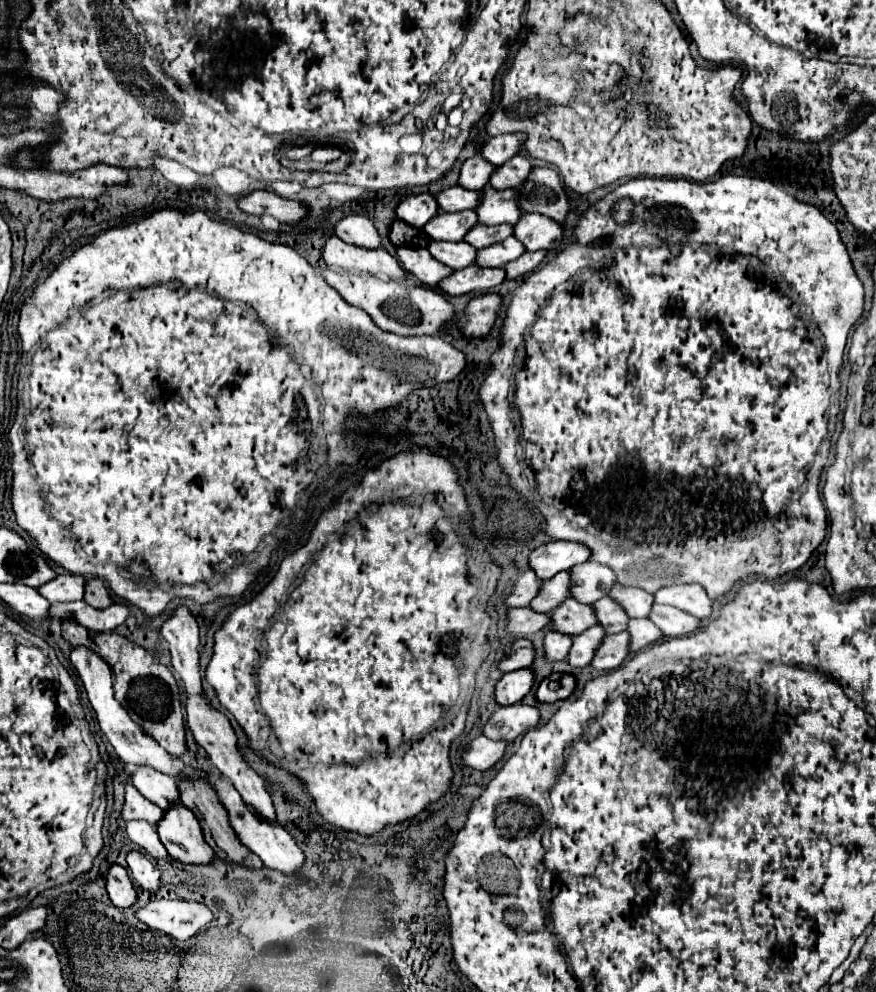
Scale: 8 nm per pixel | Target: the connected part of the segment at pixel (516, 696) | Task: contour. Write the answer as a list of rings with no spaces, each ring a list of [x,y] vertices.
[[[522,668],[504,674],[502,680],[496,684],[496,702],[502,706],[520,702],[534,686],[534,678],[536,674],[532,668]]]

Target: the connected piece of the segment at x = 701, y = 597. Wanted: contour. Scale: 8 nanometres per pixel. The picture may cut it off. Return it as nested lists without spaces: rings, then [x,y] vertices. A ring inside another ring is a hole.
[[[700,584],[688,586],[666,586],[654,594],[656,604],[670,604],[680,610],[686,610],[698,618],[710,618],[714,600],[706,594]]]

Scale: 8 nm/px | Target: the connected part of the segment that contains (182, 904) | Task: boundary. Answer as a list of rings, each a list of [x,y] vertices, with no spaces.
[[[154,900],[138,910],[136,916],[148,928],[174,936],[176,940],[192,938],[214,920],[214,914],[206,904],[192,900]]]

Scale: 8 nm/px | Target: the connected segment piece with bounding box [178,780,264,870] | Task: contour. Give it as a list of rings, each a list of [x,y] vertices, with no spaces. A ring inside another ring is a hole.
[[[178,780],[178,788],[182,788],[182,804],[186,804],[186,808],[190,808],[202,830],[204,830],[204,838],[210,844],[210,848],[214,850],[216,858],[220,858],[224,864],[234,864],[234,866],[242,866],[242,868],[250,868],[250,870],[262,870],[262,860],[258,860],[258,856],[254,856],[254,852],[250,852],[236,836],[234,828],[228,822],[228,812],[224,808],[224,804],[220,802],[218,794],[214,794],[214,788],[206,782],[206,780],[194,780],[194,786],[190,784],[190,780]]]

